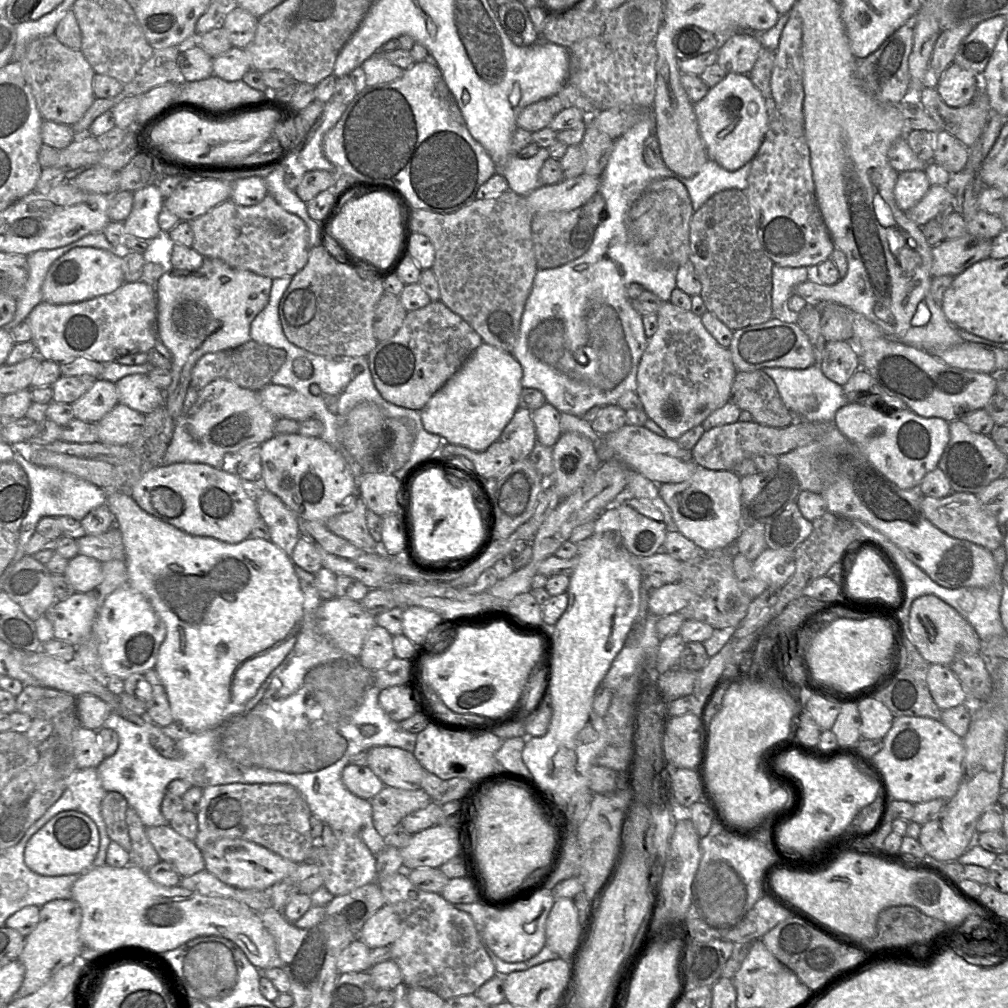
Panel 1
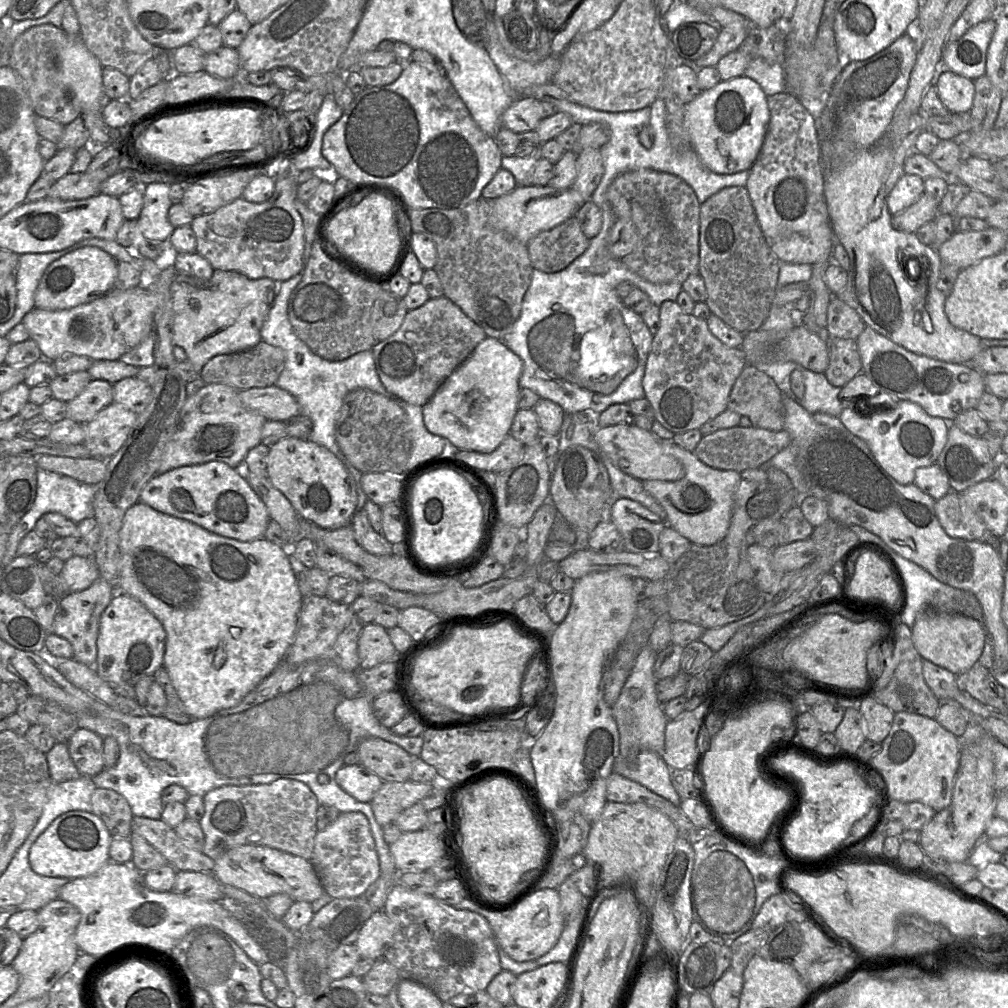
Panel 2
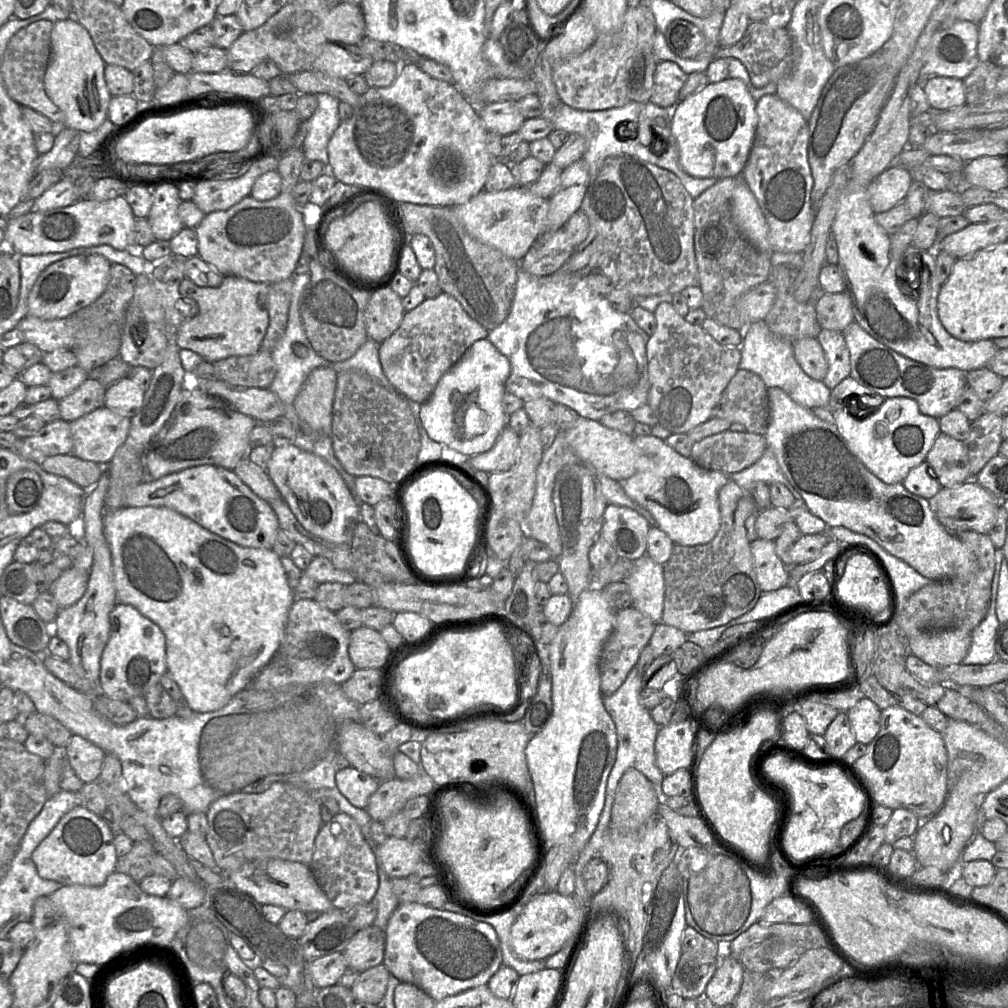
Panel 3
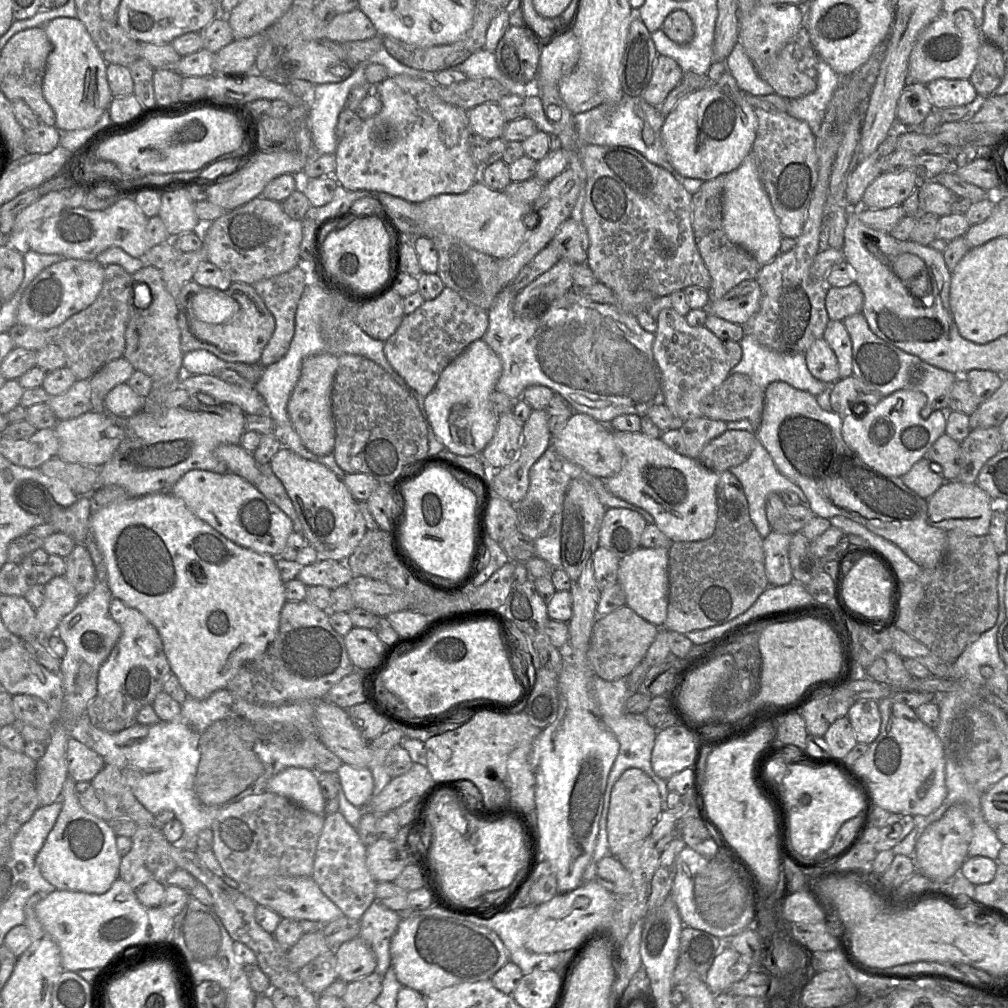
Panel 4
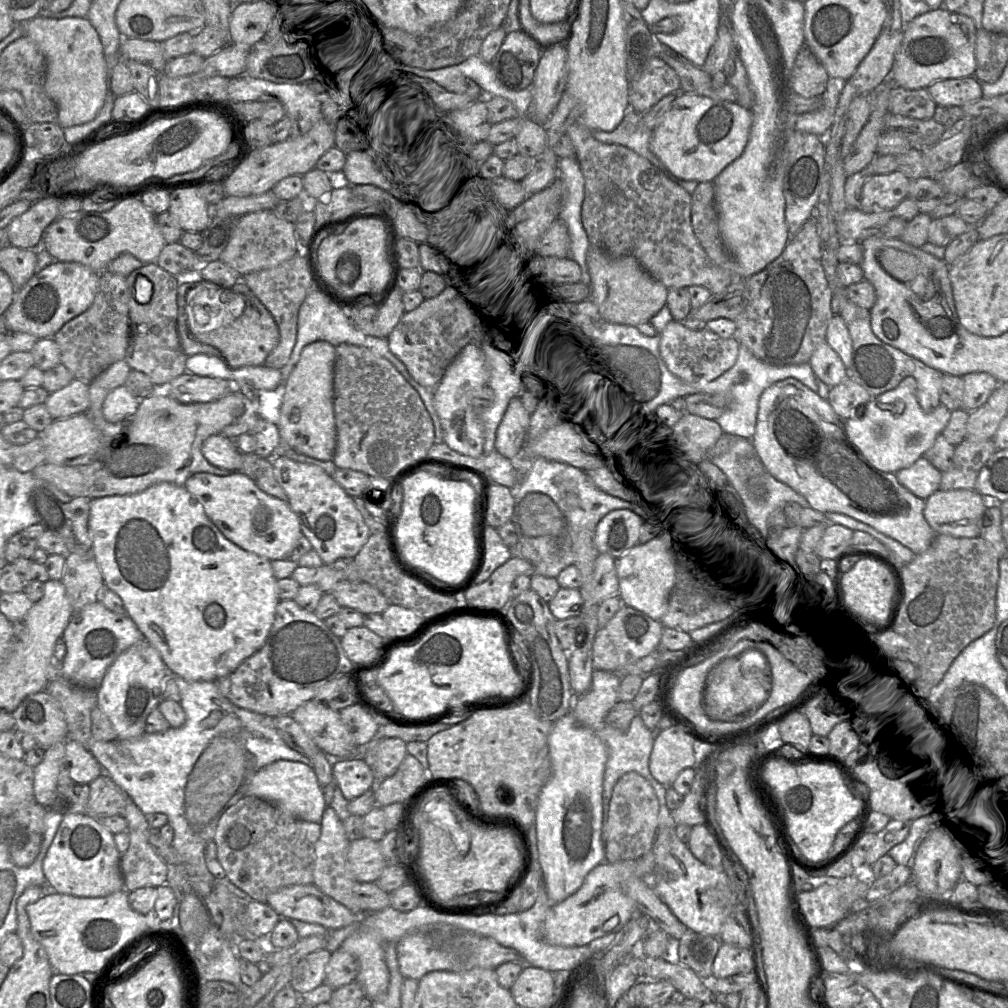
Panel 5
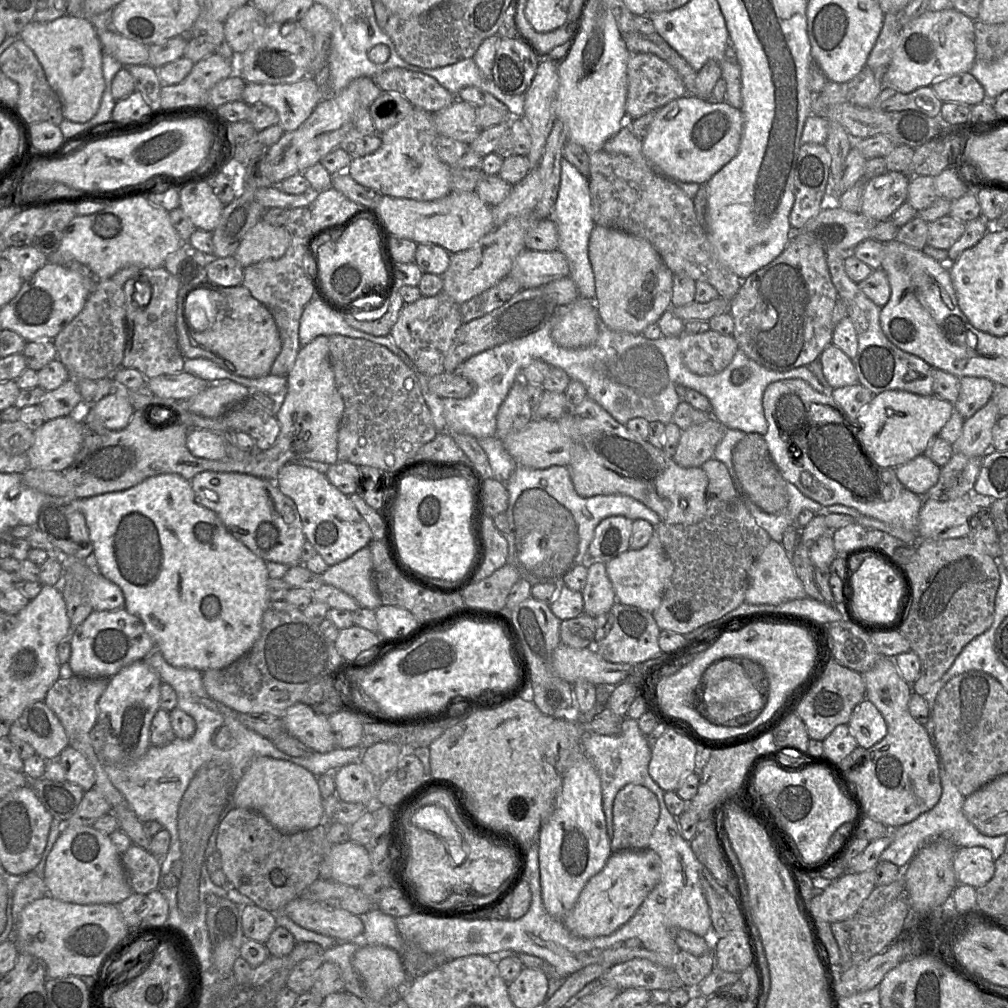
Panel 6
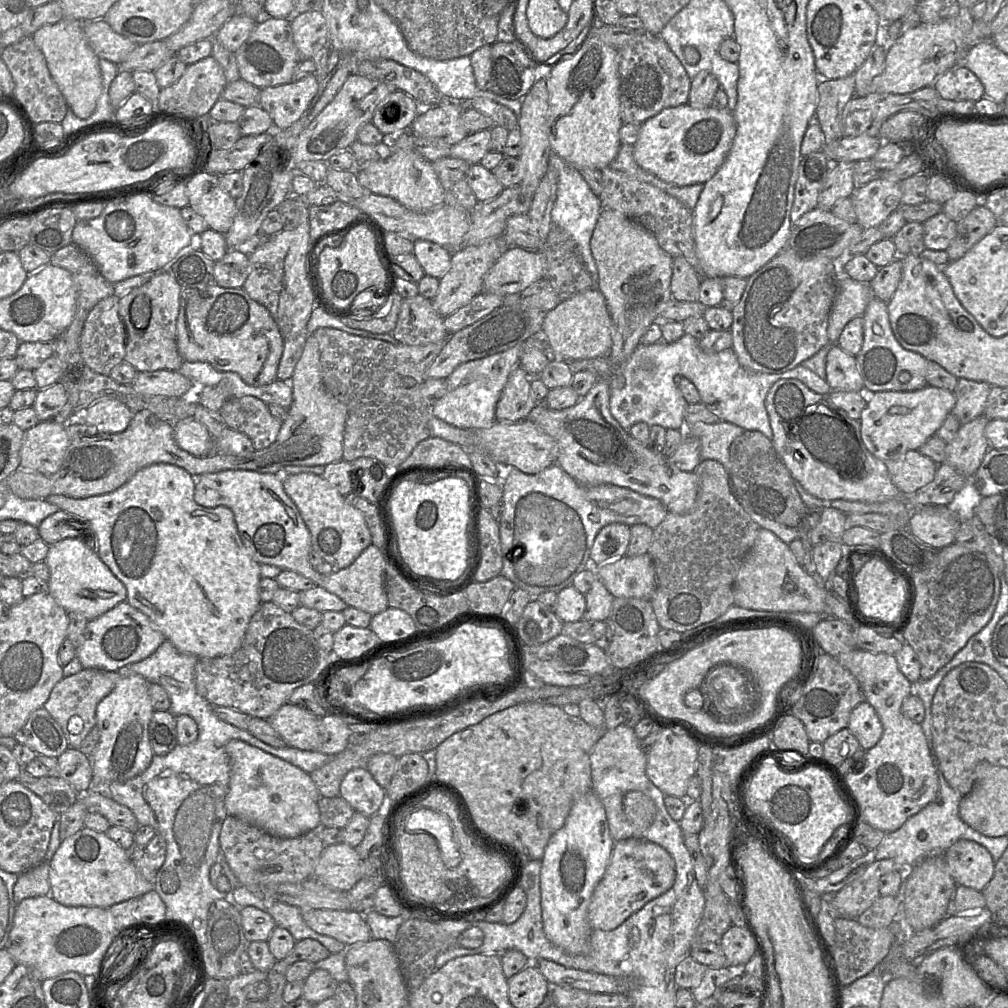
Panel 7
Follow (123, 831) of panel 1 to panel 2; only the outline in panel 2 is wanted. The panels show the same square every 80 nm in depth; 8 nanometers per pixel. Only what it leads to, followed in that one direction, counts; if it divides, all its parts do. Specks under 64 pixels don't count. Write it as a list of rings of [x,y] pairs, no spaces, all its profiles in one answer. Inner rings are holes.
[[[95,788],[91,802],[92,813],[102,819],[113,838],[130,840],[133,814],[123,796],[110,789]]]

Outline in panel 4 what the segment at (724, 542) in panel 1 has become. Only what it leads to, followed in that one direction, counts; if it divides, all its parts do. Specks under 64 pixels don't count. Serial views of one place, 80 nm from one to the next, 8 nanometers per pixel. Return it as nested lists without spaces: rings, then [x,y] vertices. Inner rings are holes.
[[[612,431],[622,452],[622,468],[616,475],[603,479],[607,489],[649,512],[655,525],[671,542],[710,538],[717,522],[719,473],[706,468],[697,459],[678,454],[661,437],[652,438],[642,432]]]

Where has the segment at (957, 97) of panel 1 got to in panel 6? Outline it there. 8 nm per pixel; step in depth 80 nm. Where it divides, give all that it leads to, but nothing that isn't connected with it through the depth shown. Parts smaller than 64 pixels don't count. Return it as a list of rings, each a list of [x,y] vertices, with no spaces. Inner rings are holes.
[[[970,72],[939,79],[932,84],[931,88],[943,103],[964,103],[973,107],[987,101],[983,86]]]

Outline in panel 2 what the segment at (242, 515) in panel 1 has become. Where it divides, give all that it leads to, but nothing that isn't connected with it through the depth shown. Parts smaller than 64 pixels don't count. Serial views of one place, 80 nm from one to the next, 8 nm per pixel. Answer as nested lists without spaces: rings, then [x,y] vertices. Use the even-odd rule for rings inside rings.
[[[218,461],[181,466],[155,475],[142,488],[139,501],[161,513],[188,520],[214,534],[242,542],[263,538],[270,521],[267,507],[253,491],[242,471]]]

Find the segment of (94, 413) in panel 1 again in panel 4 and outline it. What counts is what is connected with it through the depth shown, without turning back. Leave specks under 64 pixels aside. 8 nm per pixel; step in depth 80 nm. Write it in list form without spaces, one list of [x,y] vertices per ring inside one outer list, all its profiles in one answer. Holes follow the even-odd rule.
[[[78,379],[67,391],[50,396],[48,404],[59,420],[76,418],[93,409],[89,380]]]

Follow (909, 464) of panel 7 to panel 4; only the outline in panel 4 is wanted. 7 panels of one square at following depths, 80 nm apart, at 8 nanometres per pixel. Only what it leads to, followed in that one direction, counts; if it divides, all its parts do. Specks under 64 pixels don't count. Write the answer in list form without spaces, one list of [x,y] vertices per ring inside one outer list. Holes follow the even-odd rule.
[[[926,457],[915,463],[901,479],[909,489],[924,499],[931,497],[945,481],[942,474],[936,471],[936,464],[932,464]]]

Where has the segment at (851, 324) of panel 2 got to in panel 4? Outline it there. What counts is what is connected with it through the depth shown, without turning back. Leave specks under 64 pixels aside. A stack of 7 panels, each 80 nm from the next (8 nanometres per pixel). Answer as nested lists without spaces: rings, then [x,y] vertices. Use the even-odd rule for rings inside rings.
[[[855,283],[846,287],[829,287],[825,300],[829,320],[843,321],[848,316],[861,313],[863,301],[863,292]]]

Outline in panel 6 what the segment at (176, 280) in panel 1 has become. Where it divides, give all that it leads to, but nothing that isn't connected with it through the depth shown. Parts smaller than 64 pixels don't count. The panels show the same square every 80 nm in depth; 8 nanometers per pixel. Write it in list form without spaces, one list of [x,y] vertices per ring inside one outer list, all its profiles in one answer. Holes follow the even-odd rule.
[[[180,284],[176,331],[178,346],[185,359],[206,358],[229,373],[248,378],[269,374],[282,345],[272,314],[243,285]]]

